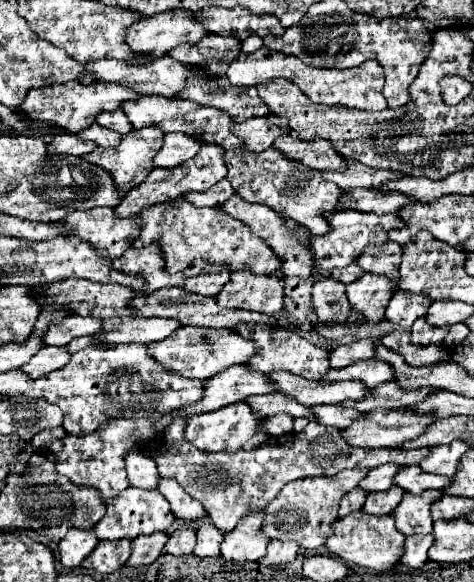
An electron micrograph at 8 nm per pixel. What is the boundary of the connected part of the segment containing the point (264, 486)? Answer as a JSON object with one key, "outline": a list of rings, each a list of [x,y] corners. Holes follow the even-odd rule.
{"outline":[[[309,422],[303,432],[289,432],[285,436],[271,438],[267,444],[251,452],[211,454],[197,450],[189,442],[181,442],[177,446],[163,446],[155,462],[163,478],[175,478],[192,498],[203,504],[207,514],[213,518],[213,524],[223,532],[229,532],[251,508],[265,508],[291,480],[307,476],[335,476],[343,468],[377,468],[387,462],[419,464],[425,456],[429,456],[429,450],[431,448],[353,448],[341,440],[341,430]],[[211,478],[219,479],[219,483],[213,484]]]}

